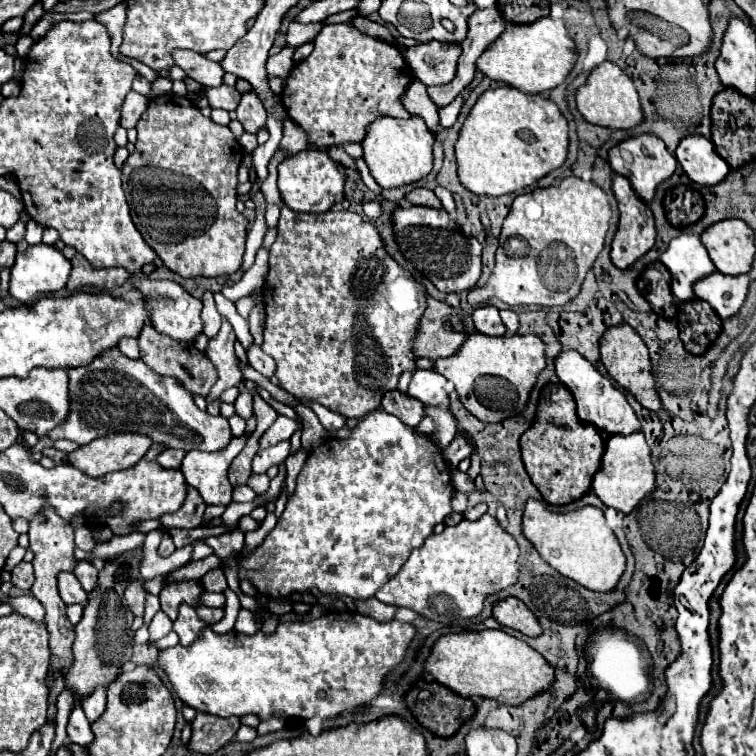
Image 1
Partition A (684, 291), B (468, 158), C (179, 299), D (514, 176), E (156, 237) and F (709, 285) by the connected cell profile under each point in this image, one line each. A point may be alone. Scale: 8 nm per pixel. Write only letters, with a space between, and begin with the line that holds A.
A
B D
C
E
F

